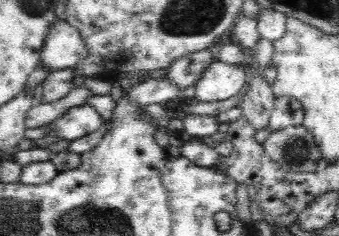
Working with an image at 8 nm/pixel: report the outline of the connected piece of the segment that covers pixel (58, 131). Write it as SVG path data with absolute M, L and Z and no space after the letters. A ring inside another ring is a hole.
M82 105L68 110L64 116L48 125L53 129L50 135L73 141L99 130L103 122L102 116L92 106Z

